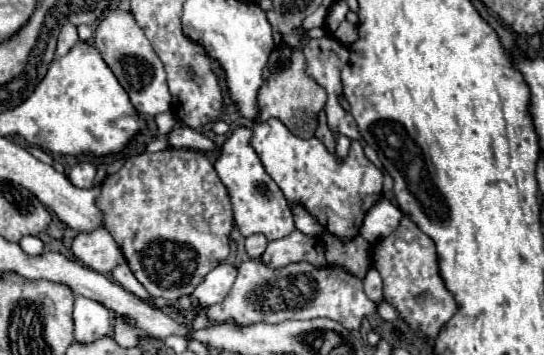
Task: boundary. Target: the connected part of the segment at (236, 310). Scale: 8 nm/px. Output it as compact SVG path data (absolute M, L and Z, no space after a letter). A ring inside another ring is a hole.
M245 261L239 267L237 281L229 295L221 303L203 309L213 323L235 321L239 325L249 325L259 321L281 323L285 319L327 317L341 323L345 329L359 329L363 317L375 311L377 307L365 295L361 279L341 267L317 269L309 263L293 263L283 269L271 269L261 261Z

